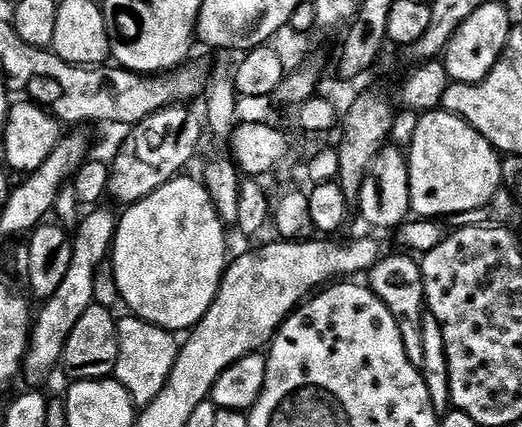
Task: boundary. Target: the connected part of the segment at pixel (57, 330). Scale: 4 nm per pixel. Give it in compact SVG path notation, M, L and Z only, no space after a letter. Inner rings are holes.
M93 208L79 218L79 224L72 237L72 258L62 284L54 295L43 302L44 305L35 314L32 332L28 338L28 351L24 354L23 376L44 377L64 356L64 343L70 339L78 319L94 304L94 279L98 267L109 260L112 241L116 238L117 214L108 209Z

